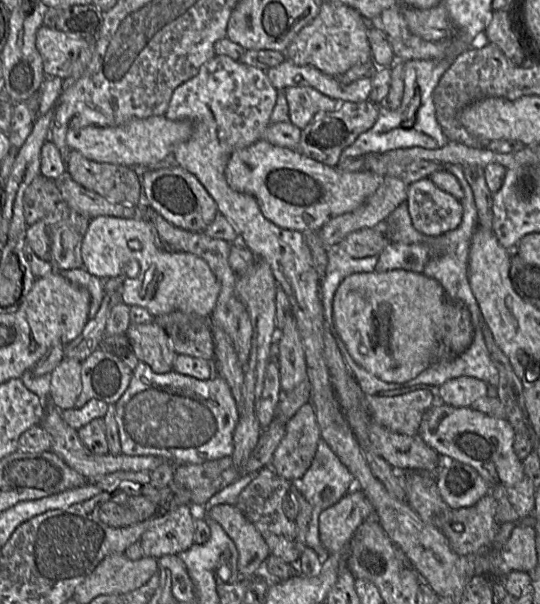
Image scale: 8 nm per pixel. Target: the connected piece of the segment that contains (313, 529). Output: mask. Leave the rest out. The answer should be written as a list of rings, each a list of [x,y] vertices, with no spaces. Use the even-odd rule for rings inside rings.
[[[321,438],[318,441],[317,452],[309,469],[304,475],[290,482],[291,487],[297,489],[306,501],[311,505],[311,517],[306,534],[306,547],[312,548],[321,558],[327,555],[319,538],[319,516],[322,511],[330,508],[350,492],[356,484],[356,479],[347,467],[340,461],[338,456],[331,450],[328,444]],[[325,488],[331,488],[333,496],[323,499],[322,492]]]

